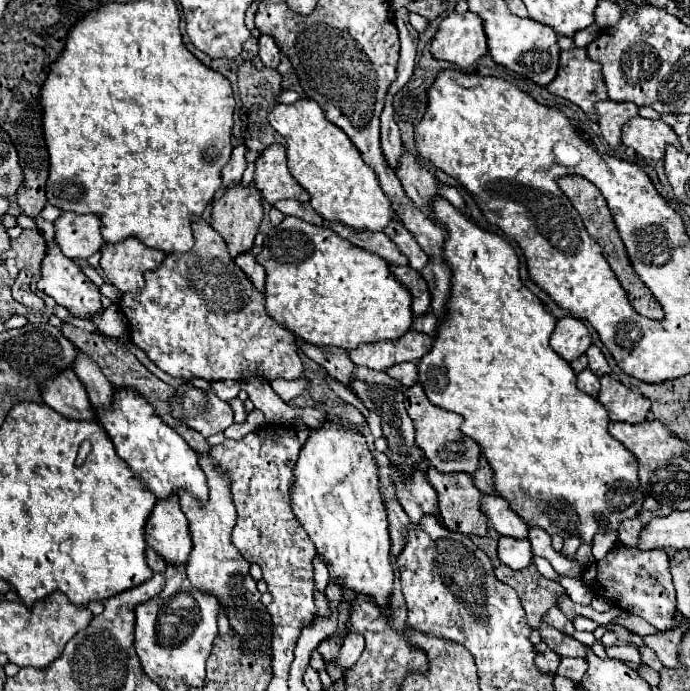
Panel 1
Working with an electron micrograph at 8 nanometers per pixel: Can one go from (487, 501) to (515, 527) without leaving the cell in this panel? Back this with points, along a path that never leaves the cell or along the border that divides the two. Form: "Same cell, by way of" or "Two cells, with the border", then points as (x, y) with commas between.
Same cell, by way of (515, 524)

